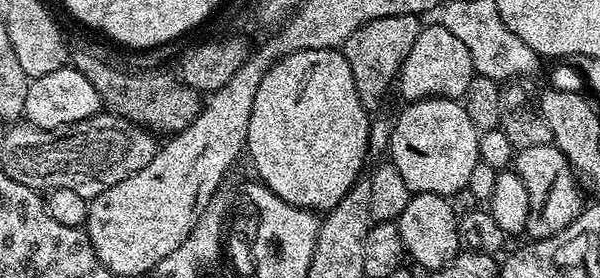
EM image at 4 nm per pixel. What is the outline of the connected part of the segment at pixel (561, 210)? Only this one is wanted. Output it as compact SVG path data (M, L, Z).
M553 143L544 147L528 147L517 150L512 162L513 172L524 179L528 187L528 223L526 233L531 238L550 237L568 227L584 208L582 193L578 190L579 178L568 159Z

